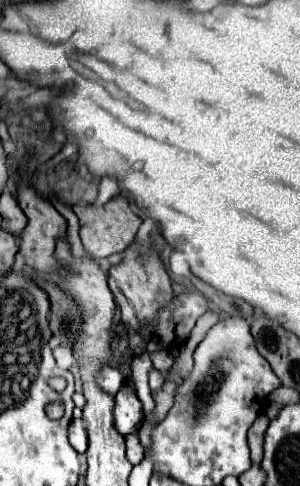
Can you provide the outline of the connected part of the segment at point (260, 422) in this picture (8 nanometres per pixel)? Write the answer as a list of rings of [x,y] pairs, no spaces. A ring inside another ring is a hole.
[[[260,414],[256,418],[256,422],[250,426],[248,430],[248,444],[250,444],[250,454],[252,454],[252,462],[260,464],[262,460],[262,438],[264,438],[264,432],[268,428],[268,418],[266,414]]]

